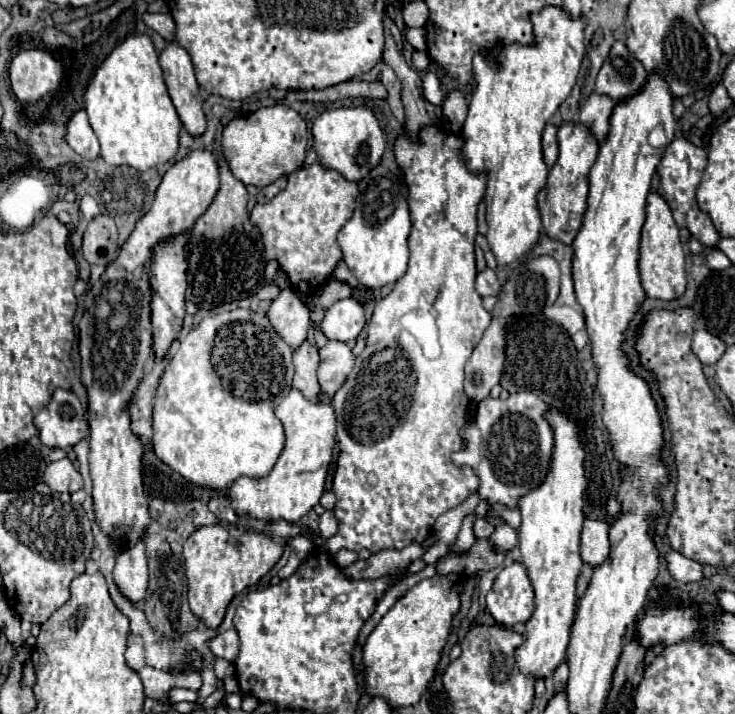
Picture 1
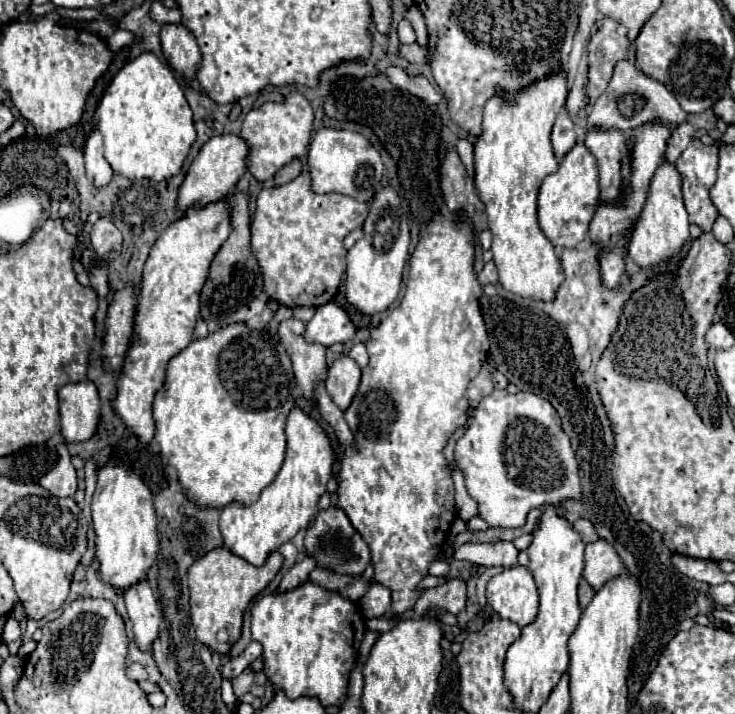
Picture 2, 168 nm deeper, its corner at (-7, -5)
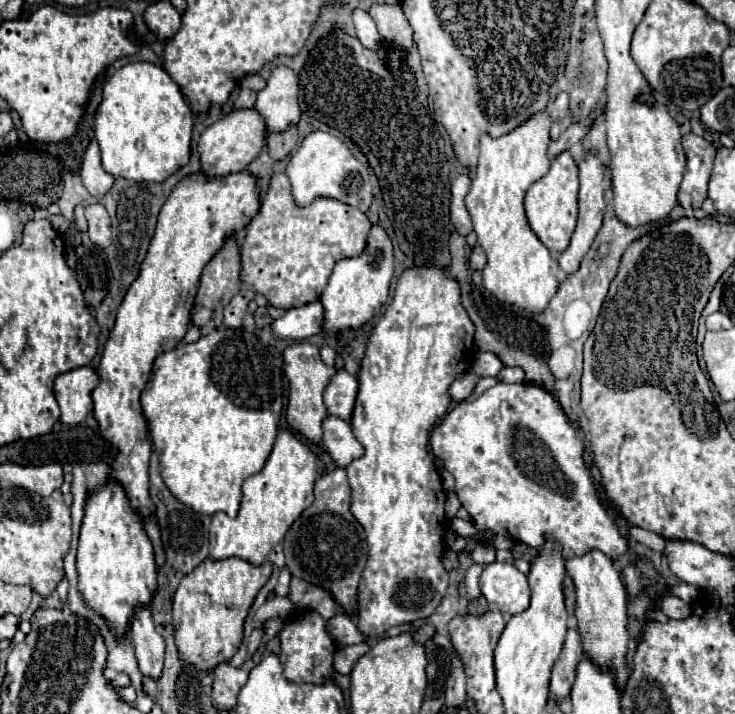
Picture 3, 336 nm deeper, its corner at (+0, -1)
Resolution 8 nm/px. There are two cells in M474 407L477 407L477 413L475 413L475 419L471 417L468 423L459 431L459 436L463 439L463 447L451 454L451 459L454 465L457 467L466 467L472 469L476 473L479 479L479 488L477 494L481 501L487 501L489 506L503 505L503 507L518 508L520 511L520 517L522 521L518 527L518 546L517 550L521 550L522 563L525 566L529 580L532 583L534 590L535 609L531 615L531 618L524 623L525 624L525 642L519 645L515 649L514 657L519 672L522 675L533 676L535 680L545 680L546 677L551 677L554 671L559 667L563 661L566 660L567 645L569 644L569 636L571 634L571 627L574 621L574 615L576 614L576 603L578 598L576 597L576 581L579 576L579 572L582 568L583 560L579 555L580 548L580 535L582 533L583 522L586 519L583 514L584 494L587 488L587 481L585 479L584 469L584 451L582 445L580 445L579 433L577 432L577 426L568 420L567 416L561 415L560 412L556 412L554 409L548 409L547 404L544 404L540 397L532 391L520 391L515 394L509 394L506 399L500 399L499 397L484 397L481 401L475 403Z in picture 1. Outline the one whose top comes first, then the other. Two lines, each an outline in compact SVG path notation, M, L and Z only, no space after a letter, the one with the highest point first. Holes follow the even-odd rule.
M520 391L509 394L506 399L499 397L484 397L475 403L477 413L475 419L471 417L468 423L459 431L463 439L463 447L451 454L451 459L457 467L472 469L479 479L477 494L481 501L487 501L489 506L503 505L503 507L518 508L521 497L533 491L546 480L554 452L554 433L550 422L546 419L547 404L532 391Z
M554 409L546 411L546 419L554 433L554 452L546 480L539 487L521 497L518 501L518 511L522 521L518 527L518 546L521 550L522 563L525 566L529 580L534 590L535 609L531 618L525 624L525 642L515 649L514 657L519 672L522 675L533 676L535 680L545 680L566 660L567 645L571 627L576 614L576 581L582 568L583 560L579 555L580 535L583 522L584 494L587 488L584 469L584 451L580 445L577 426Z

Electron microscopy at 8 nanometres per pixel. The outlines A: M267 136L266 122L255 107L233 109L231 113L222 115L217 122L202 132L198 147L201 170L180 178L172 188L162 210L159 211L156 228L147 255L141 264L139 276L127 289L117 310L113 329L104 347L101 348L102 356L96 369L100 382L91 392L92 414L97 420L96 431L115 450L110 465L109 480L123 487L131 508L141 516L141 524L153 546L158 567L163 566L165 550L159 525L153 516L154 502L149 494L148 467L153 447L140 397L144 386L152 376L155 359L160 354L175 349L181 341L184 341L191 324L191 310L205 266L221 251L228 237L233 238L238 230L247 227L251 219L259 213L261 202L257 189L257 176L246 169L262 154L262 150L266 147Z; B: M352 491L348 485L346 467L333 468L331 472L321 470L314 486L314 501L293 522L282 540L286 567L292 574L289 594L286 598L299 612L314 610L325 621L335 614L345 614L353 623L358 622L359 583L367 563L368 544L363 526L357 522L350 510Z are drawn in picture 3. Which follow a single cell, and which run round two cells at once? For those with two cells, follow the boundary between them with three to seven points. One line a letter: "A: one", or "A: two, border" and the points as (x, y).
A: two, border (201, 170), (209, 175), (216, 176), (242, 169), (245, 170)
B: two, border (293, 577), (302, 578), (322, 587), (342, 612)

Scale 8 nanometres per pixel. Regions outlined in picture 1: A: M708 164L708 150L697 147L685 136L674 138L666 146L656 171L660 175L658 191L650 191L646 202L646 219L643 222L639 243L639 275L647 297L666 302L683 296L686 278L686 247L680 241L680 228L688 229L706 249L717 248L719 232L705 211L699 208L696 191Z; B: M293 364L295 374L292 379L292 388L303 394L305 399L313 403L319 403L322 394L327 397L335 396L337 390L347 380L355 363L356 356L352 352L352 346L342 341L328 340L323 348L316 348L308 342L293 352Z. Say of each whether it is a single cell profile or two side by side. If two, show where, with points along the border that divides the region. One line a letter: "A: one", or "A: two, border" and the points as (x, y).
A: two, border (656, 192), (665, 199), (672, 217), (680, 227)
B: two, border (320, 348), (317, 379), (322, 393)

